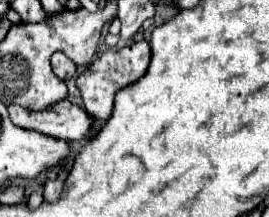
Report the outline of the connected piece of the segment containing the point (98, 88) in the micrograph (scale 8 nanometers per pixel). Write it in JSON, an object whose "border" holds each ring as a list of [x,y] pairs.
{"border":[[[142,40],[142,42],[134,42],[130,46],[124,46],[118,52],[104,52],[102,56],[98,56],[80,76],[78,76],[78,88],[82,92],[84,98],[84,106],[86,112],[92,114],[94,118],[100,118],[102,122],[110,118],[112,114],[112,106],[114,106],[114,98],[118,94],[118,90],[138,82],[138,78],[142,78],[146,74],[150,66],[150,42]]]}

